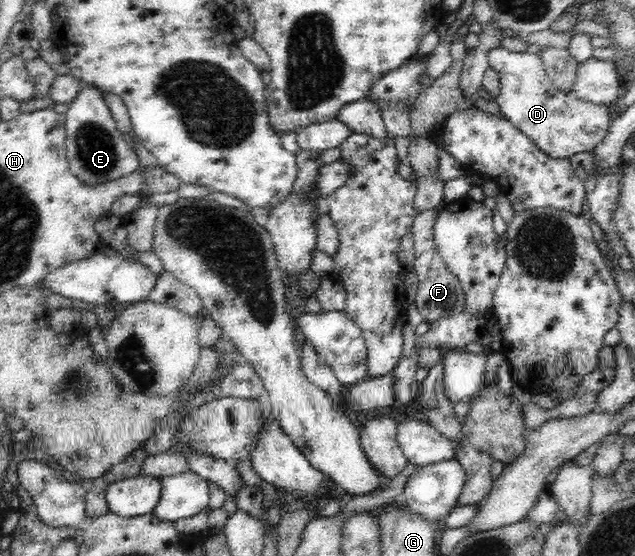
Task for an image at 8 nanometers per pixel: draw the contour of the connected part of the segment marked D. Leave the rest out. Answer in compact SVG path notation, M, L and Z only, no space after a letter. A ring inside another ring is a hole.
M497 47L488 52L488 61L490 67L499 73L500 91L493 100L497 102L502 116L551 158L569 159L579 152L593 151L597 148L597 144L601 144L605 134L609 132L609 127L614 119L611 116L612 111L606 105L593 105L580 100L573 89L560 91L545 71L538 53L511 52L506 48Z

